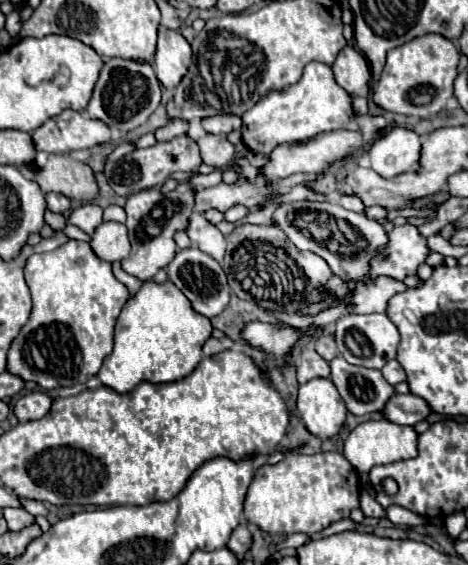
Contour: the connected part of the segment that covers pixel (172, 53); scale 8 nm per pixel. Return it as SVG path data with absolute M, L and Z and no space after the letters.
M159 27L159 41L157 41L157 53L155 53L155 73L161 85L167 89L173 89L183 75L187 73L187 67L191 65L191 45L187 39L173 29Z

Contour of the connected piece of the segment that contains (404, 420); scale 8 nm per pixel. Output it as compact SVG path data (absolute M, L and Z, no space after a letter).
M409 393L409 395L395 395L391 401L387 401L383 409L385 417L399 425L415 425L419 421L425 421L431 413L431 407L425 399Z

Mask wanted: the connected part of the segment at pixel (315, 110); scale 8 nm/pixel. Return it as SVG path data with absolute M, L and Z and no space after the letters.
M313 61L305 67L303 77L295 85L291 85L291 89L283 93L269 93L267 97L263 97L263 101L259 101L259 105L243 113L243 143L253 153L269 155L277 145L307 141L323 131L357 131L359 125L353 117L355 115L351 107L351 97L335 83L331 67Z

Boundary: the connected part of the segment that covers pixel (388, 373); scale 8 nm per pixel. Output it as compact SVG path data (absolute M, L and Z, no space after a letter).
M389 361L389 363L387 363L383 369L381 369L381 373L383 373L385 381L387 381L387 383L391 383L391 385L403 383L403 381L407 379L407 375L405 375L403 367L401 367L397 361Z

